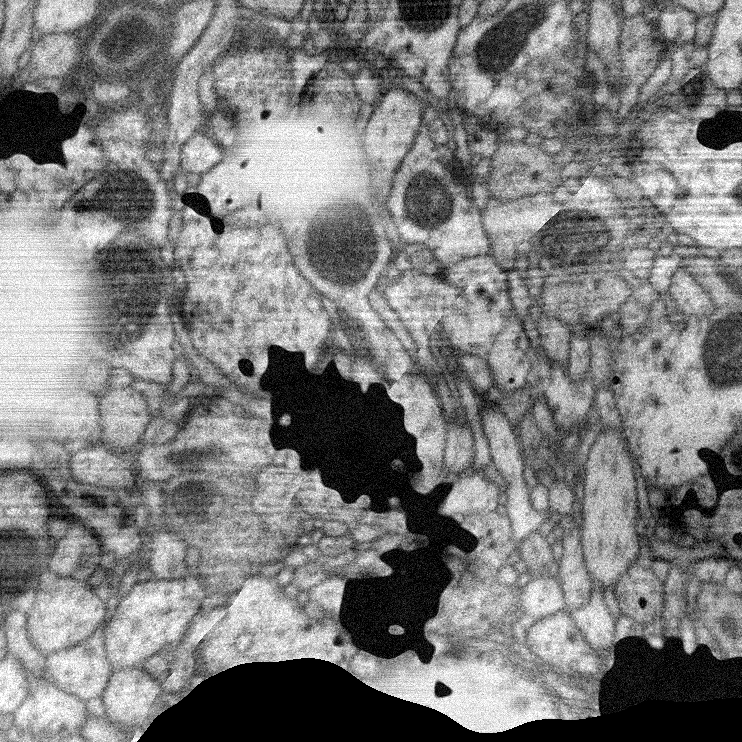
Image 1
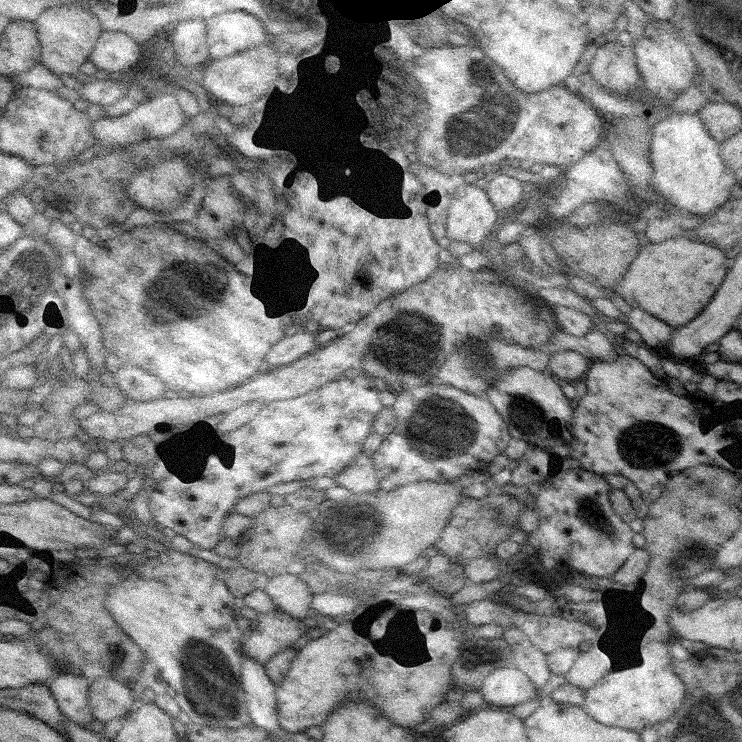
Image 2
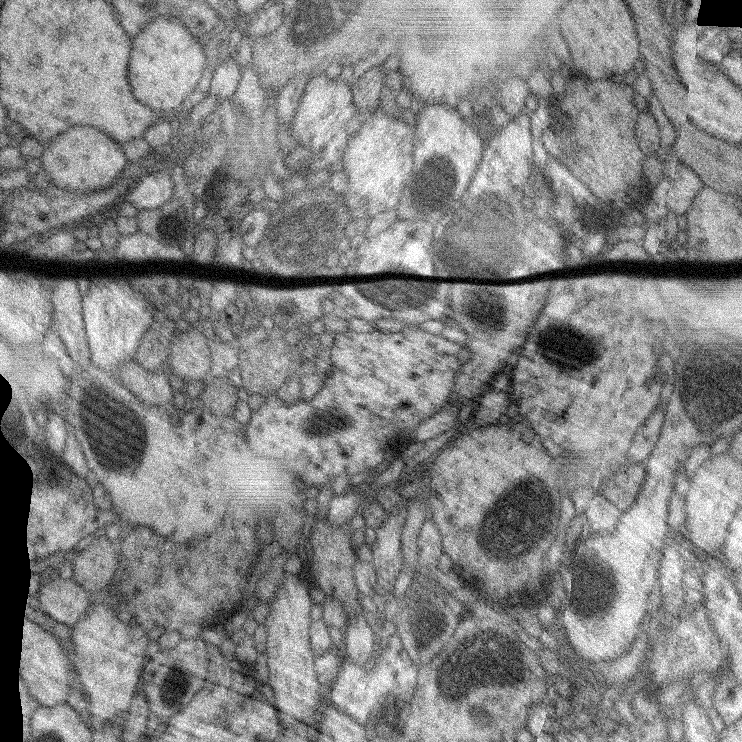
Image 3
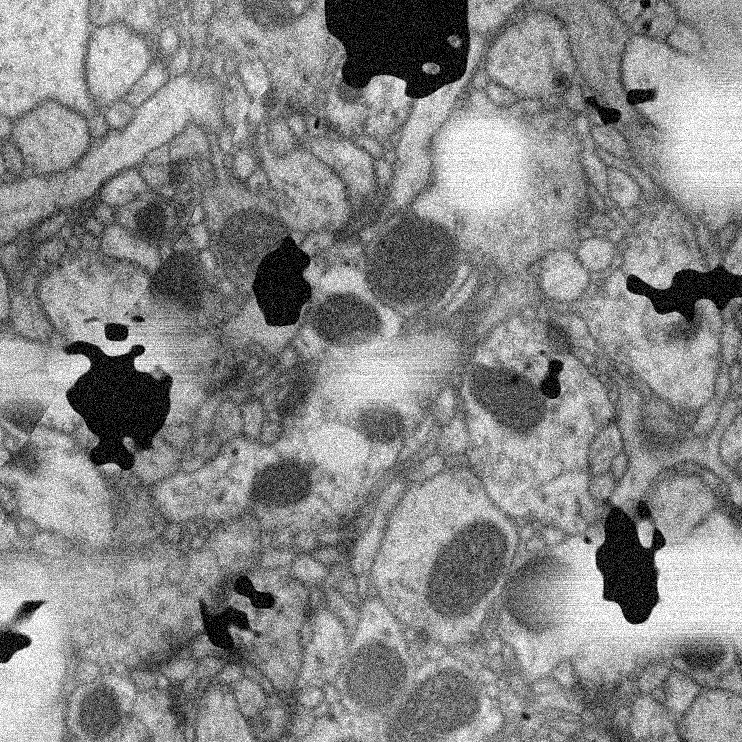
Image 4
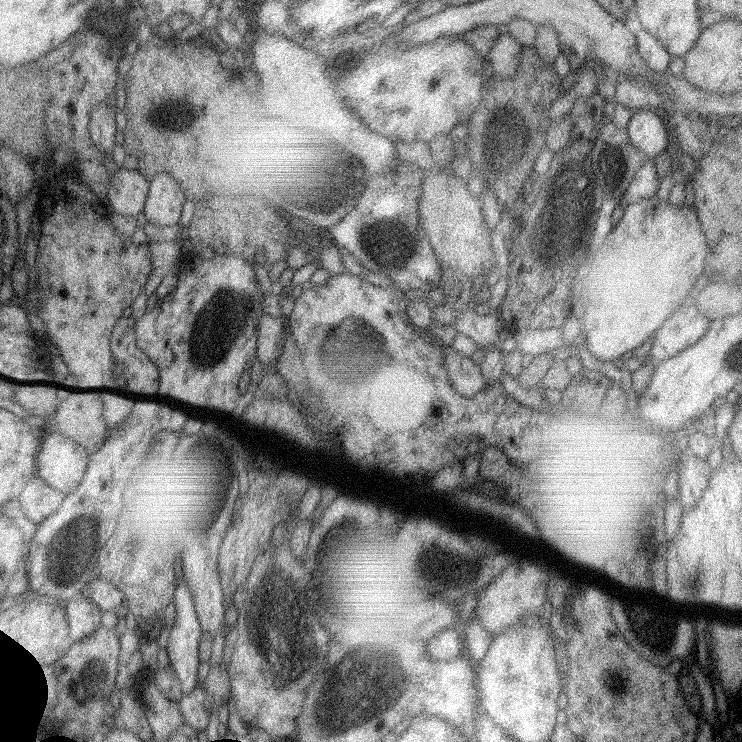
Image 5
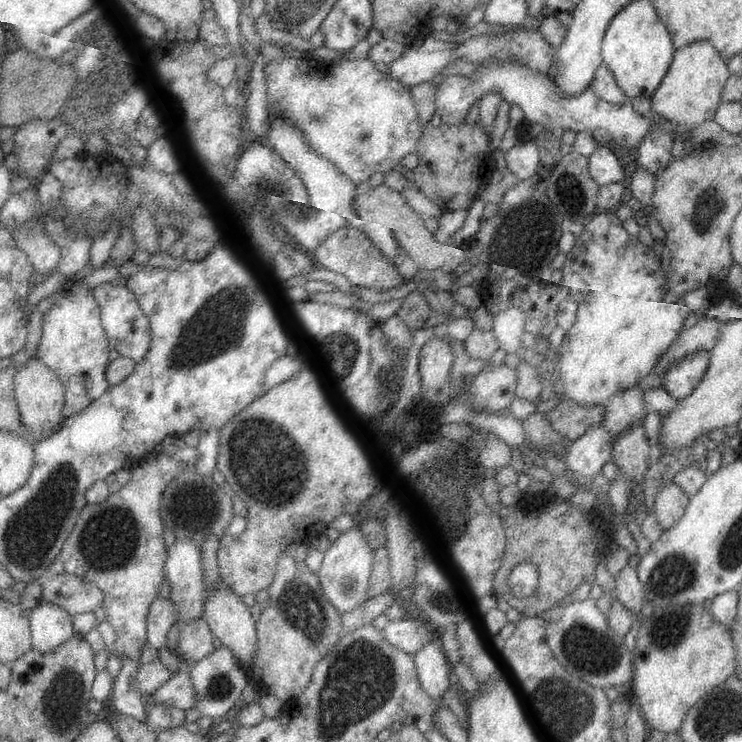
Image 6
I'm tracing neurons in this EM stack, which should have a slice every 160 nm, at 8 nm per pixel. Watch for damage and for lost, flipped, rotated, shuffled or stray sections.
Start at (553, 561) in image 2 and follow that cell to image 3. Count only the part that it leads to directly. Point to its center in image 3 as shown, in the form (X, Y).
(323, 111)

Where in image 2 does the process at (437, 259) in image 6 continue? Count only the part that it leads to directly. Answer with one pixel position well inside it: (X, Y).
(373, 530)

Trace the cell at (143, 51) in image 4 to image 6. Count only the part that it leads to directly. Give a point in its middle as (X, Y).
(638, 49)

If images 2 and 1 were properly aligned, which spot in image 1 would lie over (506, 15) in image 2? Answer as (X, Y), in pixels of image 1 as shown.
(13, 195)

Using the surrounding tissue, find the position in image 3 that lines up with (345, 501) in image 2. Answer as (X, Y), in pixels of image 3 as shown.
(305, 326)

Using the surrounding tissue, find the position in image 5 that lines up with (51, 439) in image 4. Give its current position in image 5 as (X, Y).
(679, 354)

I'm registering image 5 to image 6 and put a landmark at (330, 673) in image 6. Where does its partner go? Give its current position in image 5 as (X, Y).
(304, 699)

